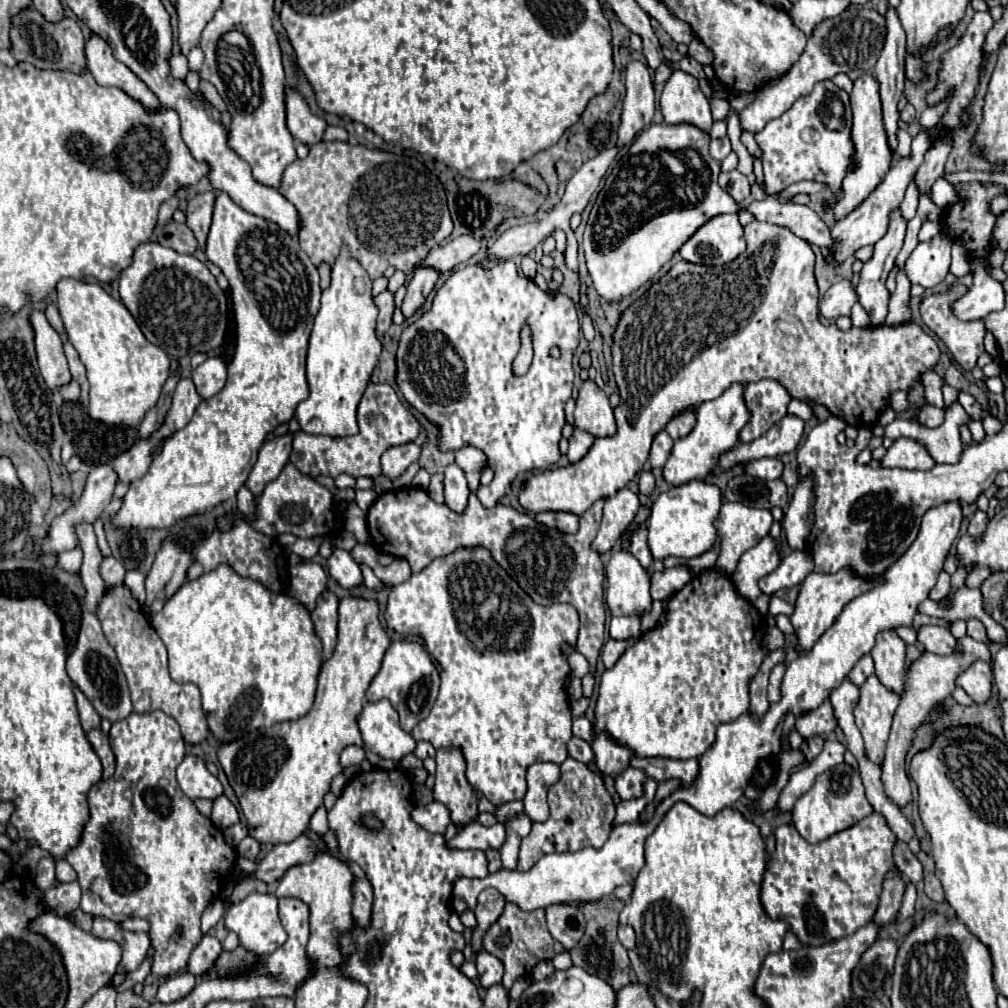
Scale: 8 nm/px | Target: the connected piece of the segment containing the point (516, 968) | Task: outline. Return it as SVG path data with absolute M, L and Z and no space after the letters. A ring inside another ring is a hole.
M507 903L503 915L497 919L497 923L493 923L493 927L489 927L489 931L485 933L483 939L483 949L487 953L491 953L493 957L497 957L503 963L505 975L501 985L509 991L513 981L517 977L525 977L531 973L531 969L543 961L543 959L551 959L557 953L563 951L563 945L557 943L545 925L545 909L537 909L537 911L521 911L515 903ZM523 943L523 947L521 947ZM535 951L541 951L541 955L533 955Z

